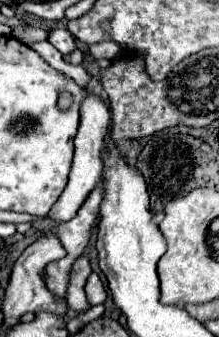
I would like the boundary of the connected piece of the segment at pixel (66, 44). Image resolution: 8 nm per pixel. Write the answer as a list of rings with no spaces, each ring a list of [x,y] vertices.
[[[53,29],[51,37],[49,37],[49,43],[53,43],[63,55],[69,55],[69,53],[73,53],[77,49],[75,37],[67,29]]]

